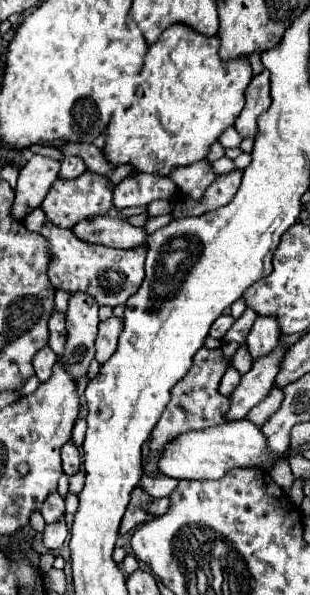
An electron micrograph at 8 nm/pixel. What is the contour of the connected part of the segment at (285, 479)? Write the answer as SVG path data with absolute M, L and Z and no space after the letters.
M279 461L270 470L272 479L283 488L284 491L289 492L294 483L294 476L288 461Z

